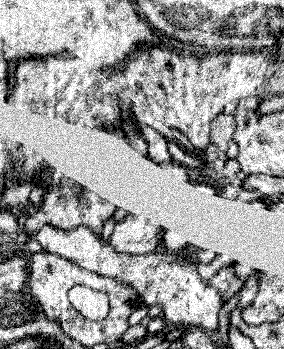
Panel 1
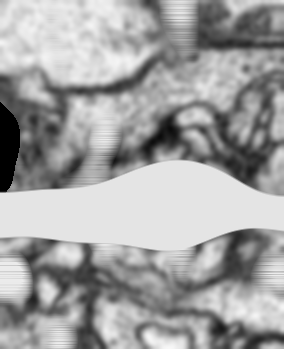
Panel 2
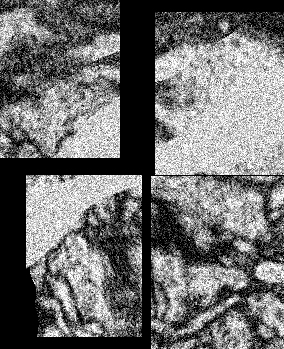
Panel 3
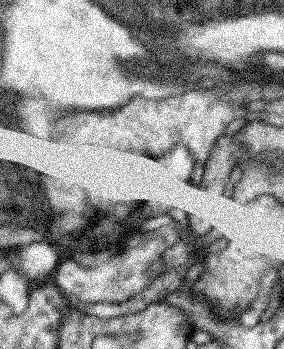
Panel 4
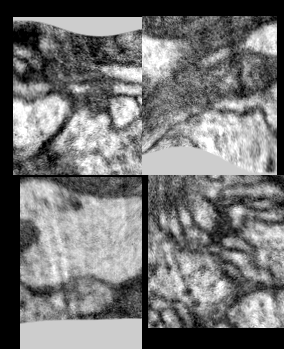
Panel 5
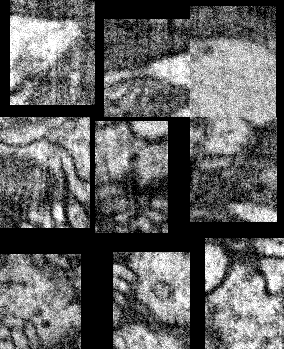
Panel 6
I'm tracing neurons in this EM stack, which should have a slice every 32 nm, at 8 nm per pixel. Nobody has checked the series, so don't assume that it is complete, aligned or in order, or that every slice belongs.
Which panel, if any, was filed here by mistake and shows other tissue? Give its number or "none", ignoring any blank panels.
none

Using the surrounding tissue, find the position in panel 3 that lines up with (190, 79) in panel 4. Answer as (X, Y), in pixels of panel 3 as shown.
(26, 84)

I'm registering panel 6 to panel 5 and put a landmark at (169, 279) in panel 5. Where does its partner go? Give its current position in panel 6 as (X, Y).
(22, 296)

